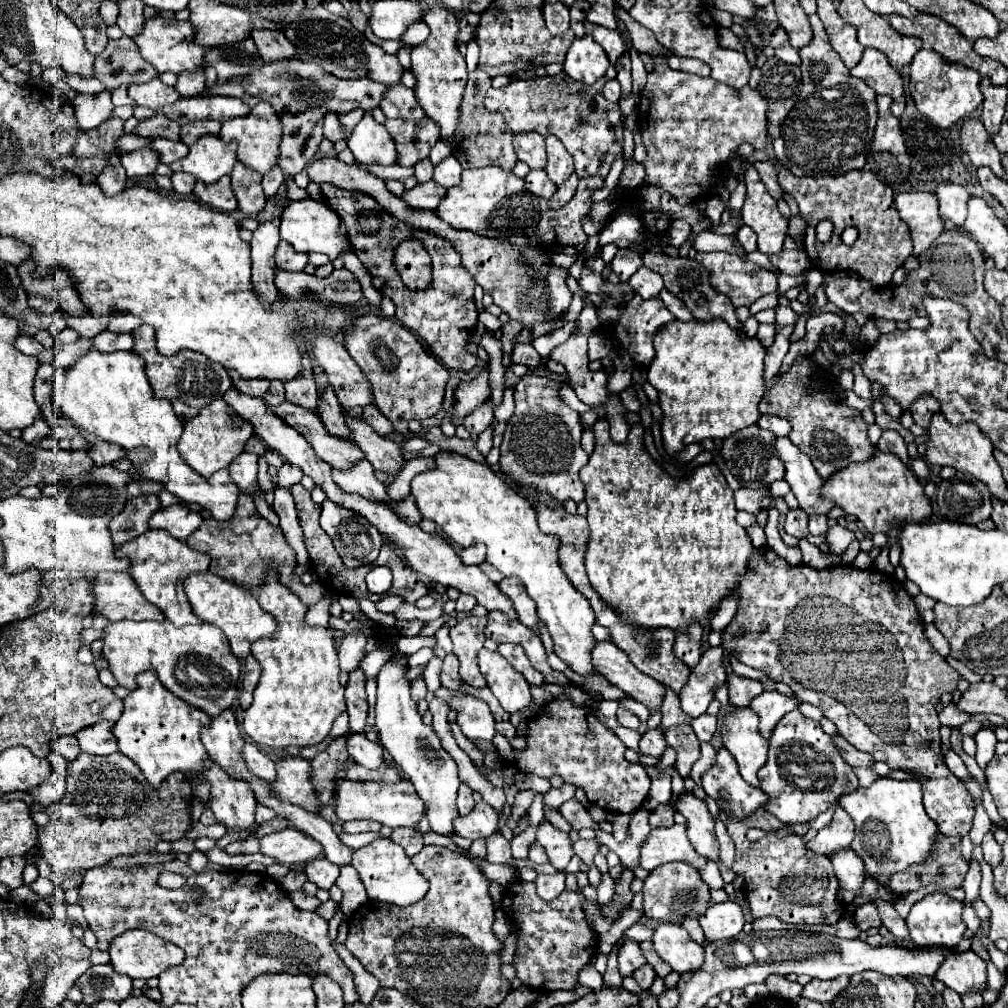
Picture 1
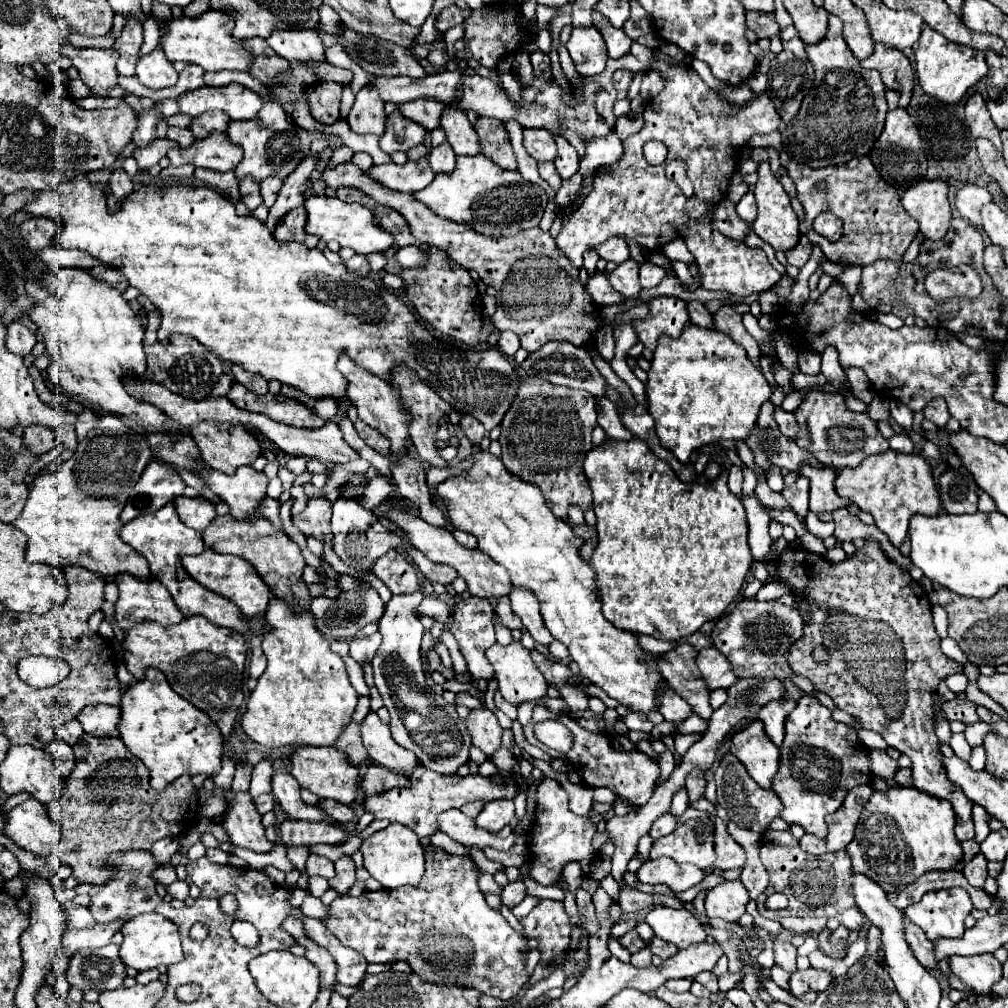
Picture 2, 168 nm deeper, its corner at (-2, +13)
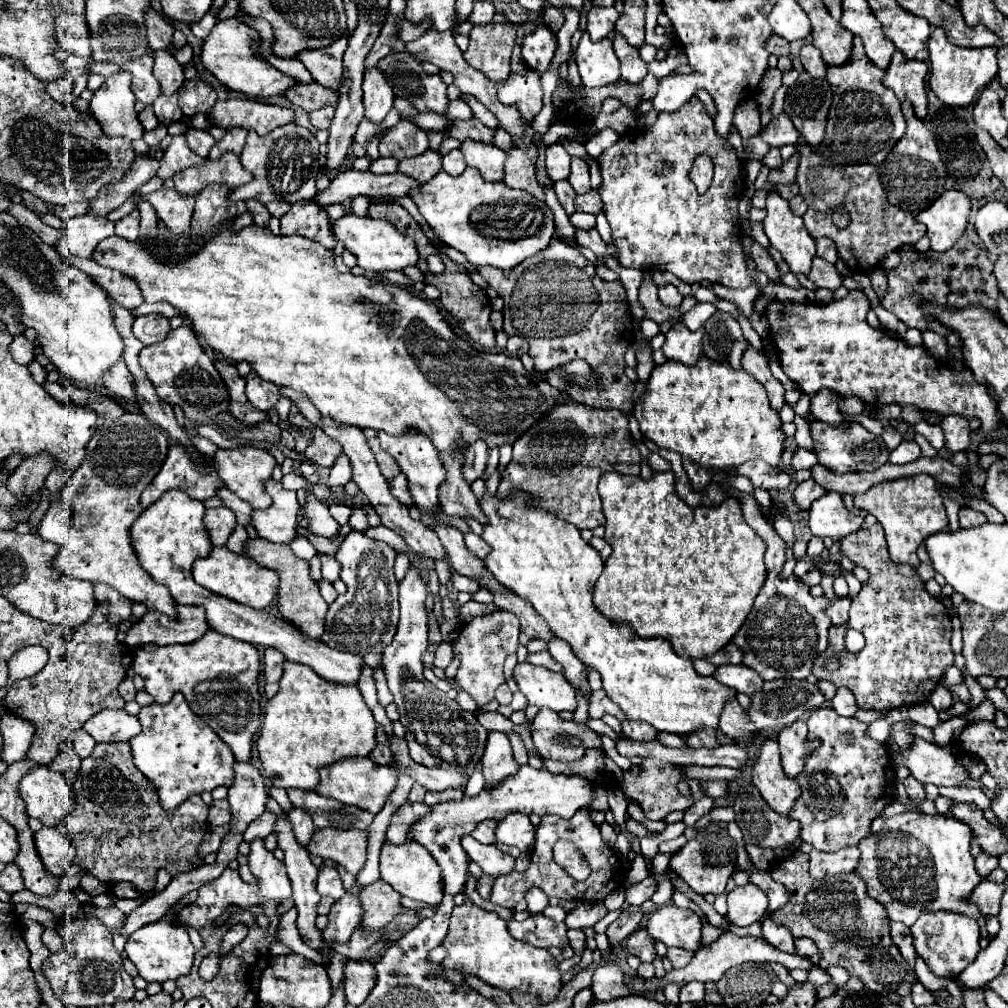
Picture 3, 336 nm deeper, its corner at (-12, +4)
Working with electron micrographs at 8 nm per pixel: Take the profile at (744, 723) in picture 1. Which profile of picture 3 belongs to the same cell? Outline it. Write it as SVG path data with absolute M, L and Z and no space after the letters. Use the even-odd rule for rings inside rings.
M767 739L753 759L753 785L761 791L769 807L781 815L793 809L793 801L801 795L795 779L787 777L781 767L779 745L775 739Z

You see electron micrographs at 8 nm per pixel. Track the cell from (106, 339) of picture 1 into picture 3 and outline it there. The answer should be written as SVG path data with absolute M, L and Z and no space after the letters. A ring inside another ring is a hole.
M159 313L135 317L135 323L133 323L133 335L143 345L151 345L151 343L157 343L157 341L165 339L169 329L171 329L169 321L163 315L159 315Z

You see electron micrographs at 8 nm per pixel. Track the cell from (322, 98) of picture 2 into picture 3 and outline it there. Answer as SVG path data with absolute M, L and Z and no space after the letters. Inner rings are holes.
M323 107L323 109L319 109L319 111L309 113L311 125L313 125L315 129L327 129L327 127L331 125L333 113L335 113L335 109L331 109L331 107Z

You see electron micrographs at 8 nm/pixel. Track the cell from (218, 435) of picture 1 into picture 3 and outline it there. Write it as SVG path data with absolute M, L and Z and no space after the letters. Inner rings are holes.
M235 447L235 449L217 449L215 455L211 457L213 465L225 483L227 489L237 493L243 501L247 501L253 509L265 509L271 505L269 495L263 491L263 481L271 479L273 467L275 467L275 457L259 447Z

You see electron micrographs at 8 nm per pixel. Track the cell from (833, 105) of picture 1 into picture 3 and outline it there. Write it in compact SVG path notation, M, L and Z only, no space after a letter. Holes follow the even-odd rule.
M861 37L853 39L851 57L843 65L827 67L827 81L833 91L833 103L827 115L825 139L821 145L811 147L813 153L823 157L829 165L859 165L871 163L879 165L895 141L905 133L905 119L901 113L901 103L895 93L881 83L883 71L877 69L869 57L865 57Z

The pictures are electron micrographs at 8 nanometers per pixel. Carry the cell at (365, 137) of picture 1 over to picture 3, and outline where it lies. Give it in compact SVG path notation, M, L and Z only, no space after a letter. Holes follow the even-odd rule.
M377 67L369 69L365 73L365 81L363 81L365 119L379 125L385 119L385 115L389 113L389 109L393 107L393 99L395 99L395 93L393 93L393 89L389 89L389 83L385 81L385 77L381 77L381 73L377 73Z

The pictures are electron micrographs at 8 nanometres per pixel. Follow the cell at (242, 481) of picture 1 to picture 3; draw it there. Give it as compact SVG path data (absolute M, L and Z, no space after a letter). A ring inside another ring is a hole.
M293 539L289 545L291 545L291 549L293 549L301 559L305 559L305 561L309 561L309 559L313 559L313 557L317 555L317 549L315 549L309 541L297 541L297 539Z

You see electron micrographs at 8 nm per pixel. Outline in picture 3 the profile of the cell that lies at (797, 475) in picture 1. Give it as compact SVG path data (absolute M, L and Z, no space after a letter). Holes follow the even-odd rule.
M827 491L827 495L813 501L809 511L809 527L815 537L843 539L845 535L855 533L861 523L863 517L853 515L837 491Z

